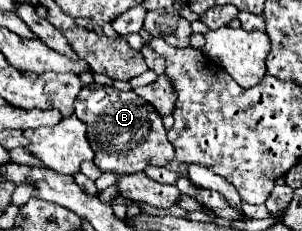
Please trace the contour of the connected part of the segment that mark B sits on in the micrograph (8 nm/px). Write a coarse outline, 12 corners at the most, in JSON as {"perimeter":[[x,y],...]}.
{"perimeter":[[97,83],[75,99],[93,163],[117,175],[175,157],[159,113]]}

